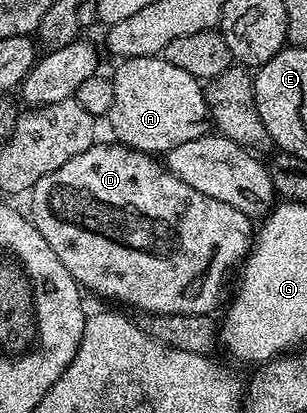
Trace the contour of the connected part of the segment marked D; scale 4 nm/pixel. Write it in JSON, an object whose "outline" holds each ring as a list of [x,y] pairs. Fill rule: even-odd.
{"outline":[[[98,141],[94,143],[91,149],[79,153],[79,157],[71,157],[67,165],[59,165],[55,173],[47,173],[47,177],[39,177],[39,181],[34,185],[29,199],[29,211],[33,224],[43,233],[47,245],[63,261],[67,273],[82,288],[94,291],[97,295],[102,295],[105,299],[118,299],[121,303],[126,303],[129,307],[138,307],[136,310],[150,315],[170,315],[171,313],[183,313],[184,315],[207,315],[212,316],[213,310],[217,306],[220,308],[221,294],[225,291],[225,278],[229,275],[229,270],[236,268],[244,260],[245,256],[250,254],[253,240],[255,238],[255,223],[250,216],[243,214],[239,209],[231,205],[223,205],[223,201],[215,201],[215,197],[203,197],[199,189],[191,189],[175,173],[166,169],[164,162],[157,163],[152,154],[144,151],[134,151],[132,147],[125,146],[124,143],[116,141]]]}

